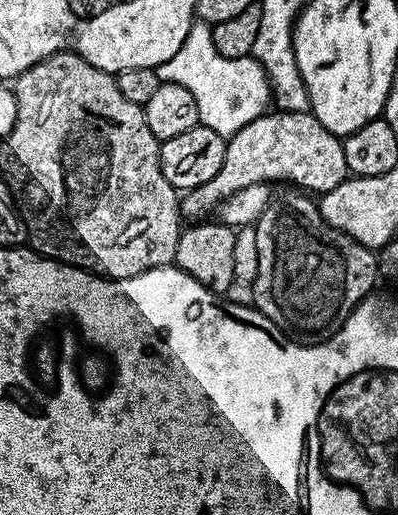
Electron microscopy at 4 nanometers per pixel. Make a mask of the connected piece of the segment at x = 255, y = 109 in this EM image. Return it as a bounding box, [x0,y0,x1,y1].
[156,21,272,140]

